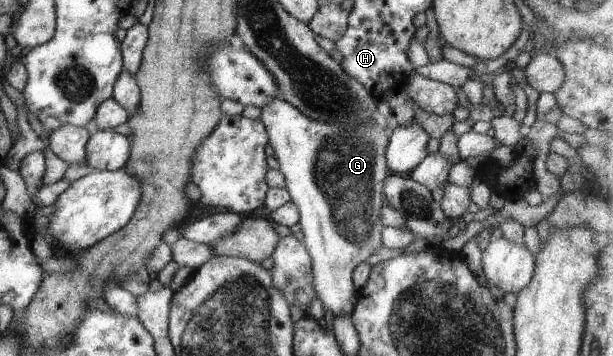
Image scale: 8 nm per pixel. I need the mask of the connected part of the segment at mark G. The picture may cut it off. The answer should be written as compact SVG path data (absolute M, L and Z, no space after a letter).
M280 98L261 107L258 119L265 127L268 143L279 164L278 171L284 177L290 201L297 207L298 223L303 234L302 245L311 259L311 285L315 298L332 317L351 315L357 291L351 283L351 273L372 251L382 247L380 238L383 225L379 209L385 204L382 189L389 175L384 157L388 143L385 126L377 116L373 123L363 127L343 128L336 123L318 123Z

